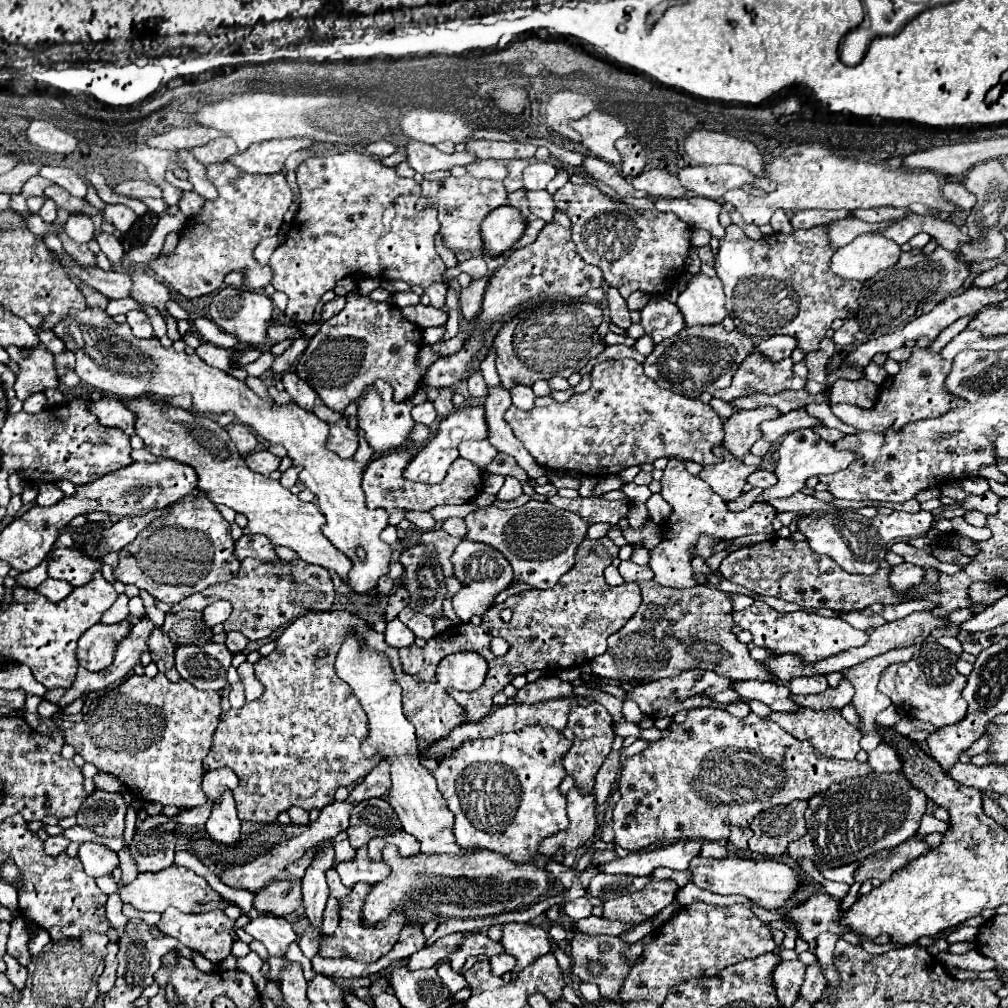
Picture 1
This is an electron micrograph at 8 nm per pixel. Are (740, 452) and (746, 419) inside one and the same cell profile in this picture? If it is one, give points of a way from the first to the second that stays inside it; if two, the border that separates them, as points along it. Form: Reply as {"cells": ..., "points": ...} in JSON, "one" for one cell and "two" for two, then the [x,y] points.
{"cells":"one","points":[[743,436]]}

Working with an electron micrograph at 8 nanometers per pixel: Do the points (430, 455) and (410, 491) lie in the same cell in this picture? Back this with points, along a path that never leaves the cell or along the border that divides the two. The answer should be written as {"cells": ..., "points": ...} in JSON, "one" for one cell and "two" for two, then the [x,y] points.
{"cells":"two","points":[[416,453],[409,462],[409,465],[406,465],[402,477],[405,480],[425,484],[438,484],[442,482],[453,462],[460,457]]}

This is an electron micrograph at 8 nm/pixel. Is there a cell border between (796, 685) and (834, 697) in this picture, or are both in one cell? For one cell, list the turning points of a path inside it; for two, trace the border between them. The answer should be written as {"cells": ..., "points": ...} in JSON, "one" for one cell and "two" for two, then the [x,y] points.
{"cells":"two","points":[[793,696],[818,694],[819,692],[824,692],[829,686]]}

